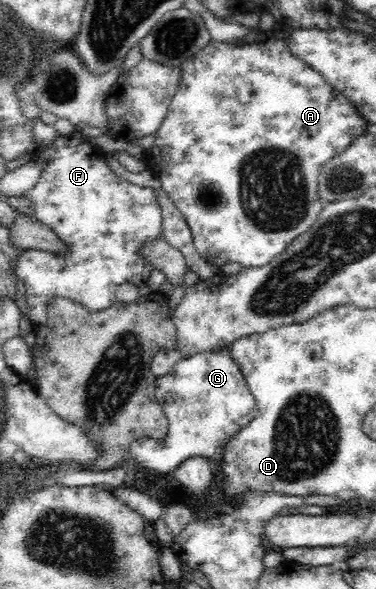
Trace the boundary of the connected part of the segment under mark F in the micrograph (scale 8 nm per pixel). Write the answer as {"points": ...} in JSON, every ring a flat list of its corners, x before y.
{"points":[[71,131,68,133,62,133,58,137,57,141,46,148,39,146,39,150,32,153,32,161,42,160,45,163,45,169,42,178,38,181,38,184,34,185,30,191,26,191,22,196,28,198,32,202,32,209,34,215,44,224,46,224,58,238,66,244,68,248,68,253,66,255,54,255,53,253,48,253,47,251,36,251,36,250,24,250,24,253,18,257,16,265,16,275,18,279,24,284,26,301,28,303,29,319,35,324,44,325,47,320,47,306,48,303,54,299,54,297,65,297,66,299,71,299,72,301,82,304,89,311,104,311,115,302,115,291,118,285,122,283,133,283,134,285,140,285,147,283,148,277,150,275,150,268,147,263,143,260,143,257,139,254,139,249,148,240,162,240,162,210,160,204,155,198,152,188,140,187,136,184,128,183,124,179,115,175,108,167,104,151,95,147,91,144,90,140,86,140,86,137,82,136,79,132]]}

